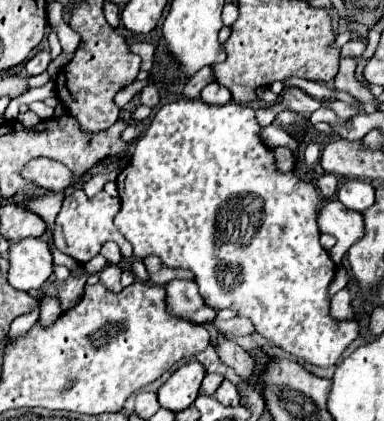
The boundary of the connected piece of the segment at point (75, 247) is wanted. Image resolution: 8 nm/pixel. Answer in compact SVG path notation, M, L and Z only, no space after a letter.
M74 188L72 192L68 192L68 194L64 196L62 210L60 210L60 214L56 216L54 246L56 246L60 252L64 252L64 254L68 254L68 256L72 256L74 260L78 260L78 262L84 264L84 262L92 260L92 258L100 252L100 248L102 248L104 242L114 240L114 242L120 246L122 254L124 254L126 258L130 258L130 256L132 256L130 242L118 232L118 228L116 228L114 222L112 222L114 216L118 214L118 208L120 208L120 200L108 196L106 192L98 192L92 200L88 200L86 194L82 192L82 188Z

